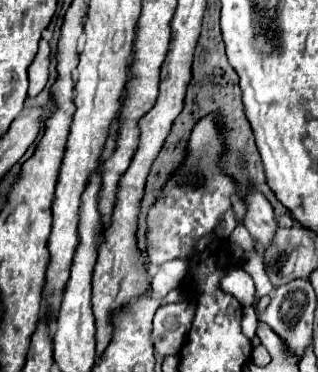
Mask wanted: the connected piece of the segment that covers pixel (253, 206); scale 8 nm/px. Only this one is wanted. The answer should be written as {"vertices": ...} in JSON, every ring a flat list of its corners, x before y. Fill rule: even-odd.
{"vertices":[[250,193,246,197,246,203,248,203,248,215,244,219,244,225,250,231,250,235,266,249,272,245,274,235,278,231,274,209,262,193]]}

